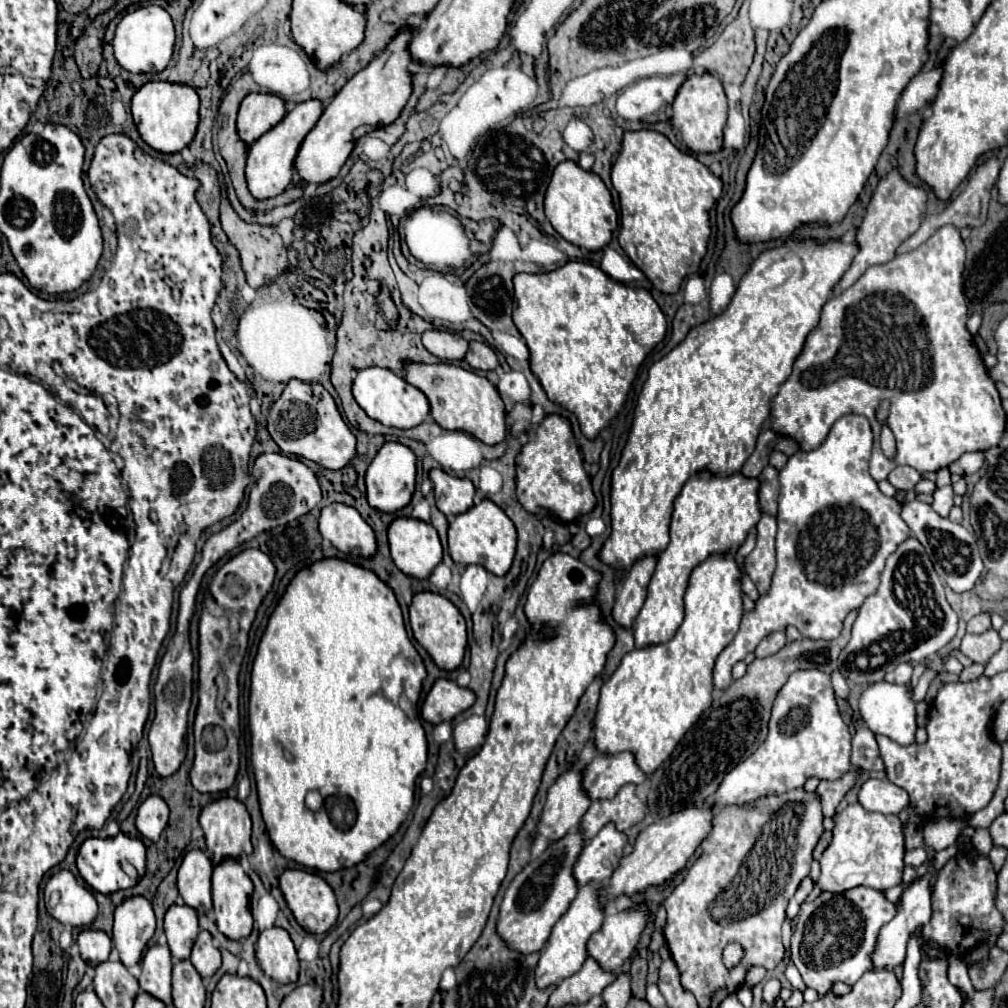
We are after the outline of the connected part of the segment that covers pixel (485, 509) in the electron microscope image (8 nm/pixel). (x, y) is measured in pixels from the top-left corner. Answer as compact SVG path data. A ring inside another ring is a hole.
M482 499L478 505L470 507L466 513L456 515L448 527L448 551L454 563L460 565L482 565L486 571L502 577L516 553L516 527L508 515L490 499Z

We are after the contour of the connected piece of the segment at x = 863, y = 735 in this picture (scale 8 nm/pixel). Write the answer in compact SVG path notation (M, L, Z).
M864 719L854 721L854 735L852 735L852 753L850 763L862 771L882 771L884 763L878 753L878 745L874 733L868 729Z

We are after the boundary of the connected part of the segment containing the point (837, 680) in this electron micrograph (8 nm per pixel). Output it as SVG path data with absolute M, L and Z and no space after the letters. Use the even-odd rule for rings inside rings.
M834 671L832 675L832 687L834 687L834 693L836 693L836 697L842 697L842 699L846 699L848 697L848 683L846 683L846 679L838 673L838 671Z

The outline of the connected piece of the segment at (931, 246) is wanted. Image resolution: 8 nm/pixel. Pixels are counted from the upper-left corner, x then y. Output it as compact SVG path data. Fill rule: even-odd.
M940 227L918 249L896 255L890 263L870 267L842 295L826 301L820 323L804 341L802 353L794 361L790 377L782 383L770 403L768 425L778 435L792 437L800 451L816 449L828 435L836 419L848 413L864 413L874 431L874 451L870 475L882 481L896 465L910 465L916 471L938 471L960 459L968 451L986 451L994 447L1006 431L1006 413L998 389L990 379L972 335L966 329L968 307L964 297L964 243L956 227ZM880 401L890 401L888 427L896 437L896 457L884 457L880 449L880 429L876 409Z

